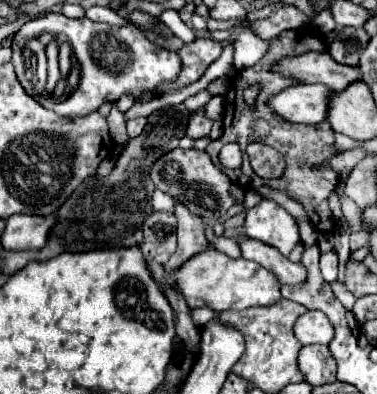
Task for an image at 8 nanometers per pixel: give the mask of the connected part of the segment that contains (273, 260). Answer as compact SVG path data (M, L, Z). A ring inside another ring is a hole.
M246 238L240 242L240 250L246 260L258 262L258 264L262 264L262 268L270 270L278 278L280 284L298 286L298 284L306 282L306 268L300 262L298 264L290 262L286 256L282 256L280 252L276 252L276 248L272 248L268 244Z

